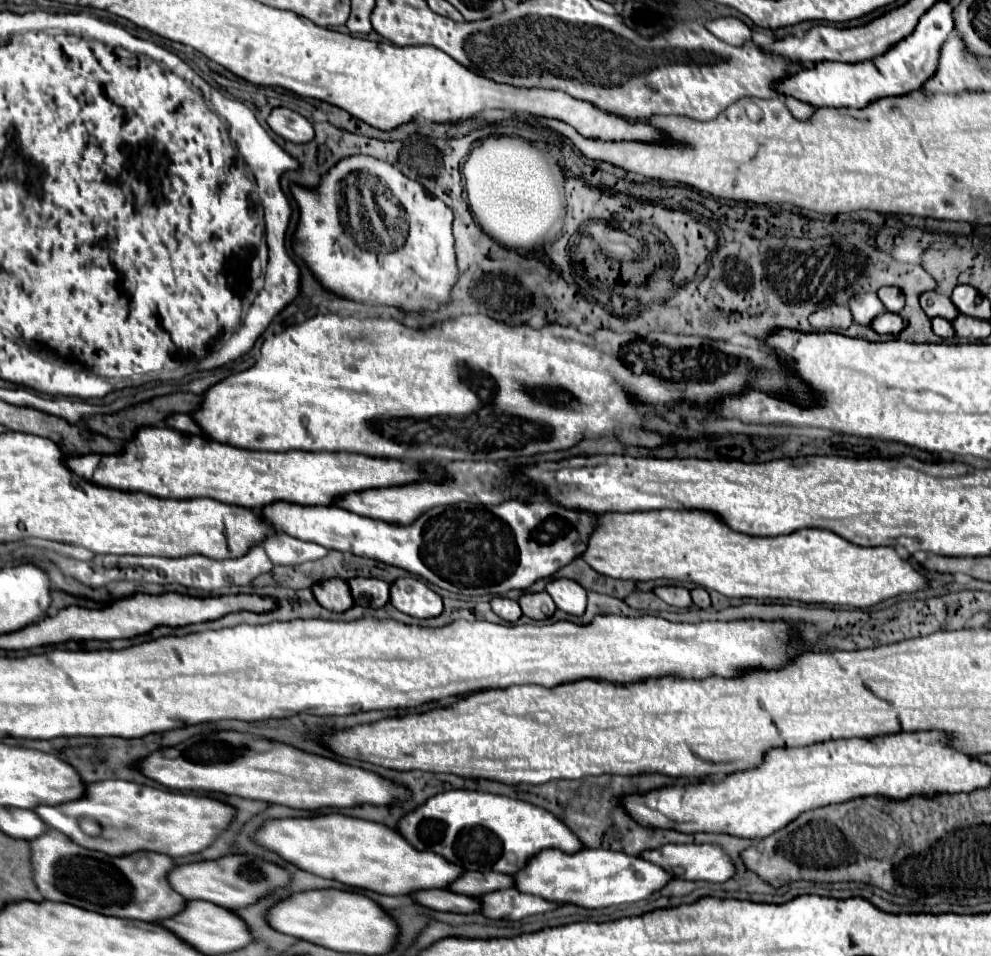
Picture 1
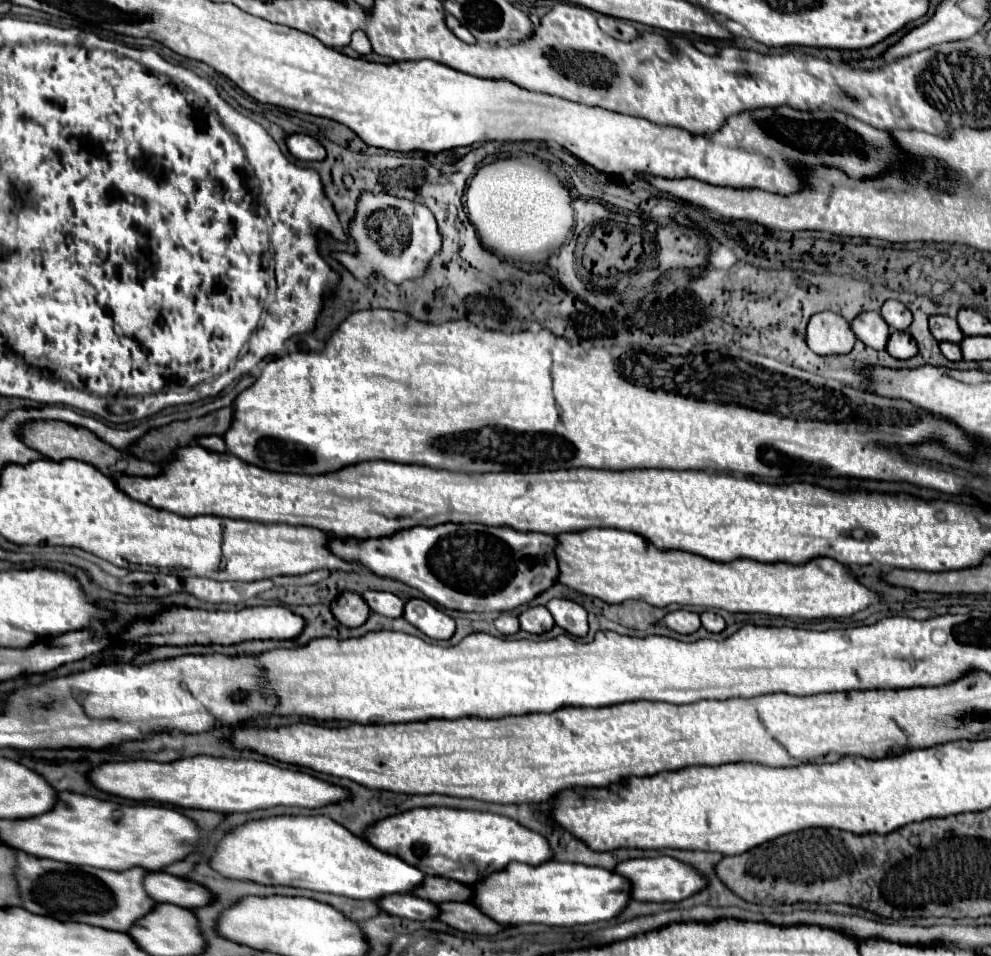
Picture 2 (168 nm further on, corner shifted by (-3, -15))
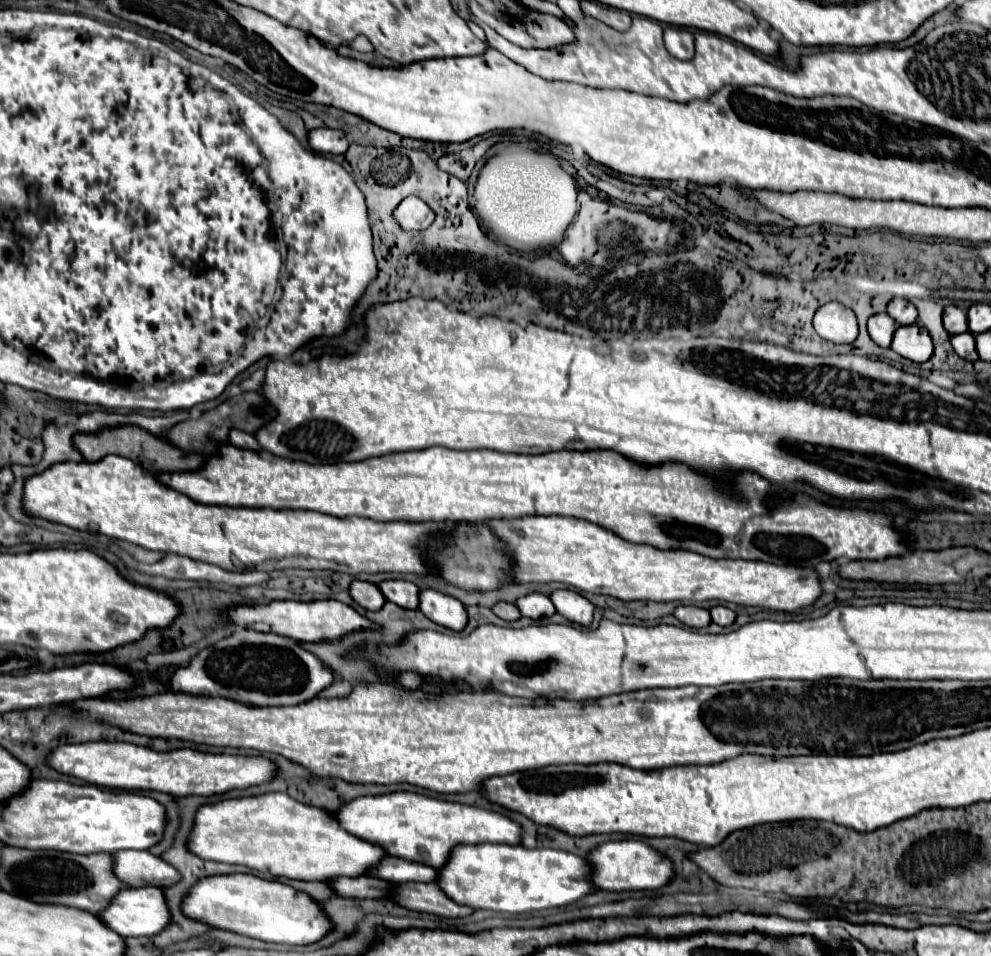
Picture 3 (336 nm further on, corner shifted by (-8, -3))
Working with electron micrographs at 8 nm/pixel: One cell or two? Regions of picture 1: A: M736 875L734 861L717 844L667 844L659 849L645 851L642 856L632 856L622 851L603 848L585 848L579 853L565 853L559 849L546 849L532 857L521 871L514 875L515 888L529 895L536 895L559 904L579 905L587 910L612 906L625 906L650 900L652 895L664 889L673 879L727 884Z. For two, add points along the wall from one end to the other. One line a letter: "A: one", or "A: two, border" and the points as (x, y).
A: two, border (642, 855), (645, 859), (664, 868), (674, 877)

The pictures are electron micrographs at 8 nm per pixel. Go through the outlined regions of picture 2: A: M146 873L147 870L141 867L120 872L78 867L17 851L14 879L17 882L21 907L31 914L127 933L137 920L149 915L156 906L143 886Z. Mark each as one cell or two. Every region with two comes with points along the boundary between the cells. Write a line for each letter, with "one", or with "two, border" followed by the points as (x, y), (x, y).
A: one

